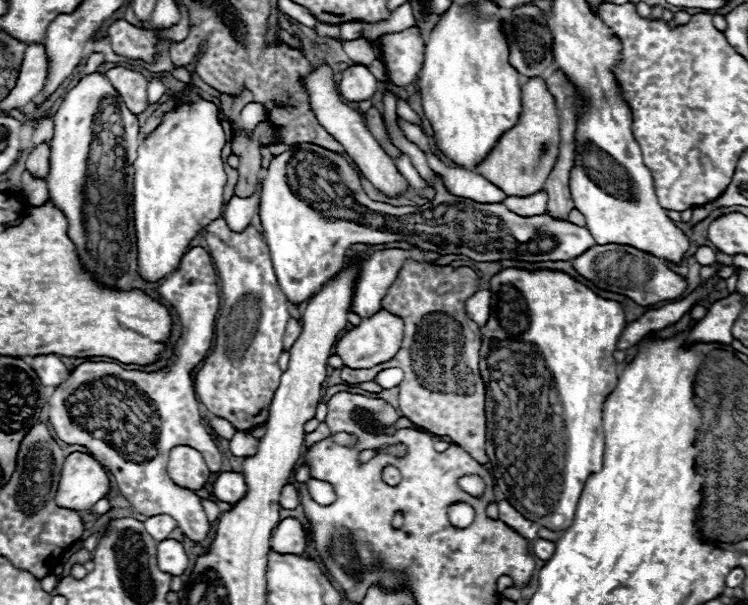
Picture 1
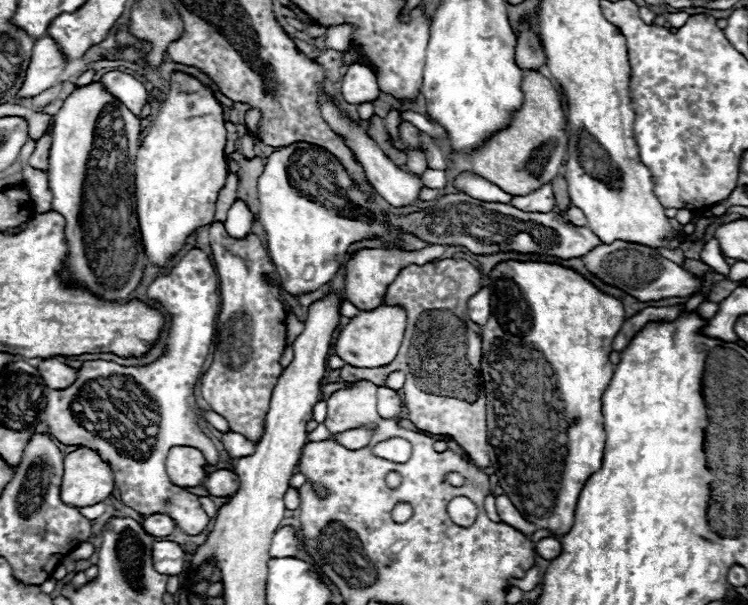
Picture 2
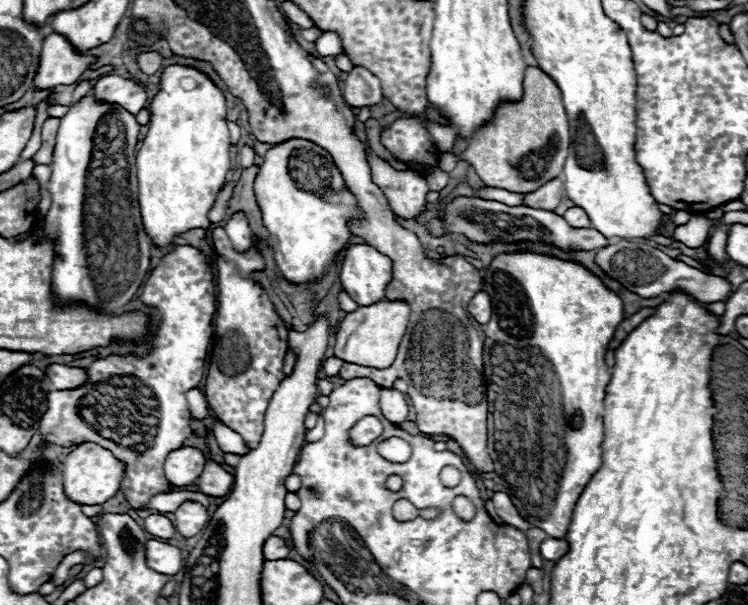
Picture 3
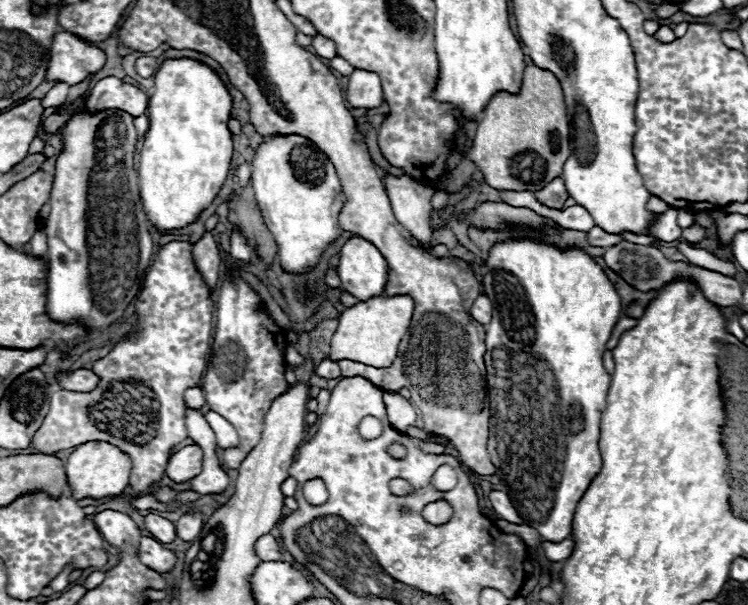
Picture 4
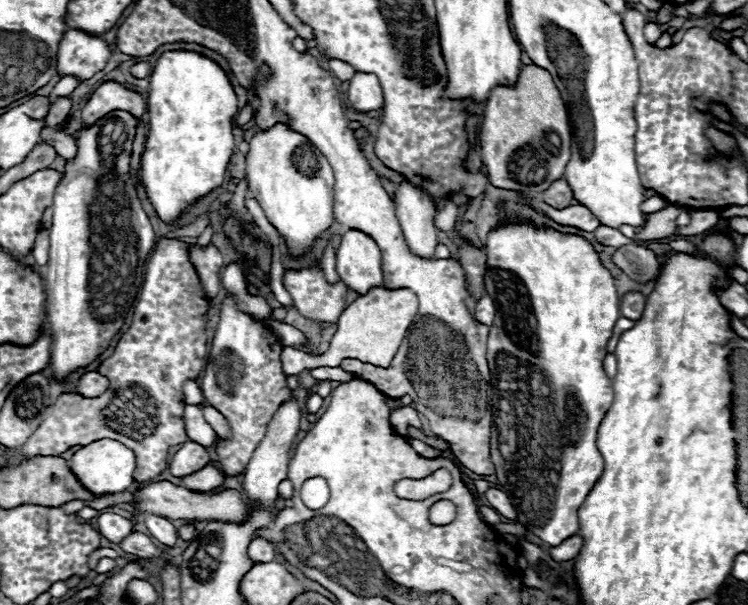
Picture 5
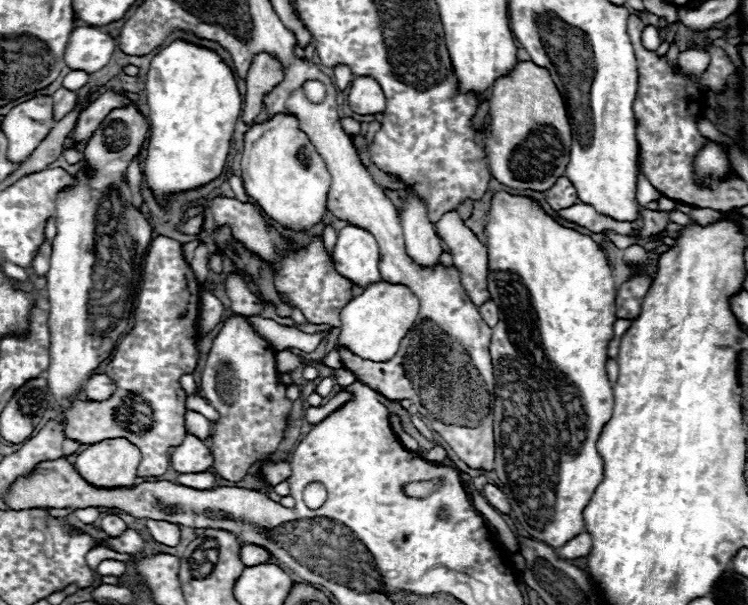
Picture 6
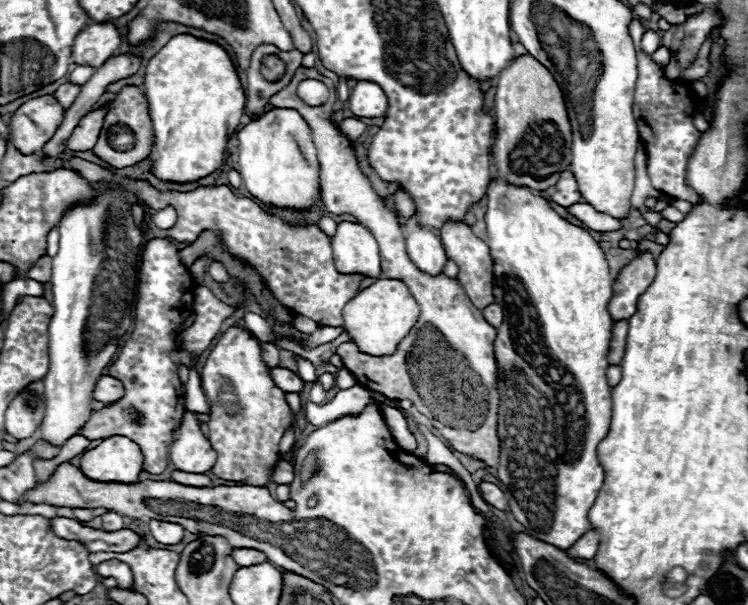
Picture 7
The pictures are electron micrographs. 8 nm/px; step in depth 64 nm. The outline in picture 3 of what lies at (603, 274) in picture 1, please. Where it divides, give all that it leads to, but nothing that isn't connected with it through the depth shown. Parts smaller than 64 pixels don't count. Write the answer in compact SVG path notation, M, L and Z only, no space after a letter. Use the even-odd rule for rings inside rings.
M618 240L614 244L608 244L600 248L594 256L594 264L612 280L620 282L626 290L638 294L640 298L656 298L660 294L670 294L670 292L686 292L688 296L696 298L702 304L708 302L726 302L732 294L730 284L714 274L704 274L696 268L686 266L680 260L674 260L660 252L658 248L642 242L628 242L628 240Z

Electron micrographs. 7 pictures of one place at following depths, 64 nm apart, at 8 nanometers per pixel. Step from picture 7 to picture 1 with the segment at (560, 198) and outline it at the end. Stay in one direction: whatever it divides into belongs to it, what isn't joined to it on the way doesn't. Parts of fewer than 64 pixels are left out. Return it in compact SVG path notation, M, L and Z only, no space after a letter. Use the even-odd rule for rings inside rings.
M536 192L536 196L526 196L524 200L520 200L518 196L508 196L502 204L510 210L510 212L516 212L518 216L538 216L538 214L544 214L546 212L546 192Z

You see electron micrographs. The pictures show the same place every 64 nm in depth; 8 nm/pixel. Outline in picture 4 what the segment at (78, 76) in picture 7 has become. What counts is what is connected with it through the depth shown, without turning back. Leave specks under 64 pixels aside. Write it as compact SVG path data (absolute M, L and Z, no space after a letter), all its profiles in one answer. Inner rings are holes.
M54 84L54 88L42 98L42 106L48 108L48 106L60 106L60 104L64 104L68 88L70 88L68 84Z

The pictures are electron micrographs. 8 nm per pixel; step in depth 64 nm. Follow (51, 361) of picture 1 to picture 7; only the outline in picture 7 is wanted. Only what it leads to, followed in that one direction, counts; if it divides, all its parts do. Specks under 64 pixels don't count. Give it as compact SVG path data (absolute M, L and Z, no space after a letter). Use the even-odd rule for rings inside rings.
M100 376L100 380L94 386L94 394L92 396L98 402L110 404L110 402L116 402L122 394L124 394L124 386L116 378L112 378L112 376Z

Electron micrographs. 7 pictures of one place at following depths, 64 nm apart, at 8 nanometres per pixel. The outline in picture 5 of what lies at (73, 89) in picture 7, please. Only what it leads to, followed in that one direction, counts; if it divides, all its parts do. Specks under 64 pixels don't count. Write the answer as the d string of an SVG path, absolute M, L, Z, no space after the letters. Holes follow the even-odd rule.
M60 98L54 106L50 106L48 116L44 118L46 120L46 126L56 128L58 124L62 124L64 118L68 116L68 112L70 112L70 106L72 106L72 100L70 98Z

